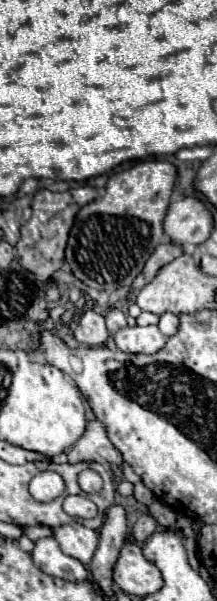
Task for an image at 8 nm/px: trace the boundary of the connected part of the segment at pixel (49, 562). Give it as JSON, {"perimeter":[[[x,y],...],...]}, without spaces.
{"perimeter":[[[52,537],[36,541],[32,559],[34,559],[34,565],[40,571],[48,573],[50,577],[58,577],[70,583],[80,583],[88,579],[88,569],[74,557],[64,555]]]}

